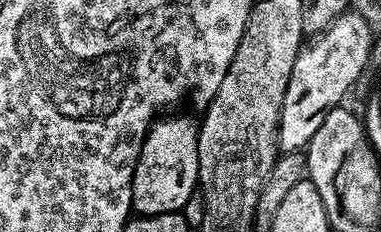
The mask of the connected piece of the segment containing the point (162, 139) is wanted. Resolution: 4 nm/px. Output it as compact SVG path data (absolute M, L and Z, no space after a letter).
M170 116L167 120L155 119L146 133L146 141L138 155L132 178L132 208L137 215L151 216L165 212L181 212L194 189L198 188L198 124L186 116Z

